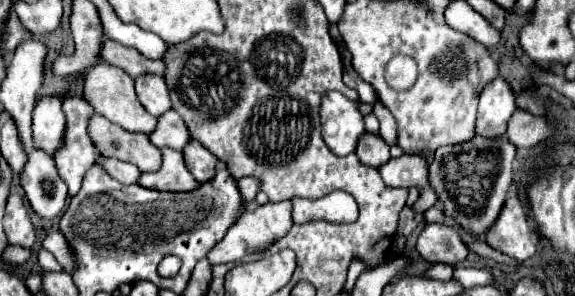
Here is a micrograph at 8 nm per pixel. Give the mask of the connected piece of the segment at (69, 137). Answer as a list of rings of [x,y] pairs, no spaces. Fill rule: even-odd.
[[[84,96],[68,98],[62,104],[66,114],[66,144],[62,150],[56,152],[56,168],[60,178],[68,186],[68,196],[76,196],[82,184],[86,170],[96,160],[96,146],[88,136],[88,120],[92,118],[92,106]]]

